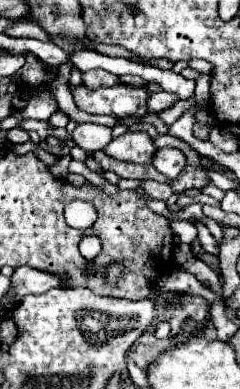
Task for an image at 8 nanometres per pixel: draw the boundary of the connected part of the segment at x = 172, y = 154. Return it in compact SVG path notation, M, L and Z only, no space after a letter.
M161 148L155 154L155 164L153 166L163 176L167 176L169 180L175 180L181 174L181 170L185 168L185 164L187 164L187 158L185 158L185 154L181 150L177 150L177 148Z

